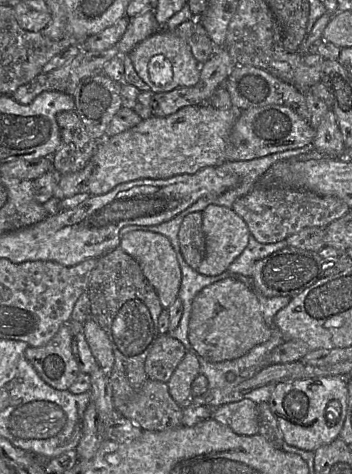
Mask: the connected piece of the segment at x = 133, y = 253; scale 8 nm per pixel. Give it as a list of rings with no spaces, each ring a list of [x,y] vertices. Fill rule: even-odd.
[[[135,230],[120,238],[119,248],[138,262],[144,276],[157,292],[161,306],[167,309],[178,297],[182,279],[176,254],[168,238],[155,232]]]

